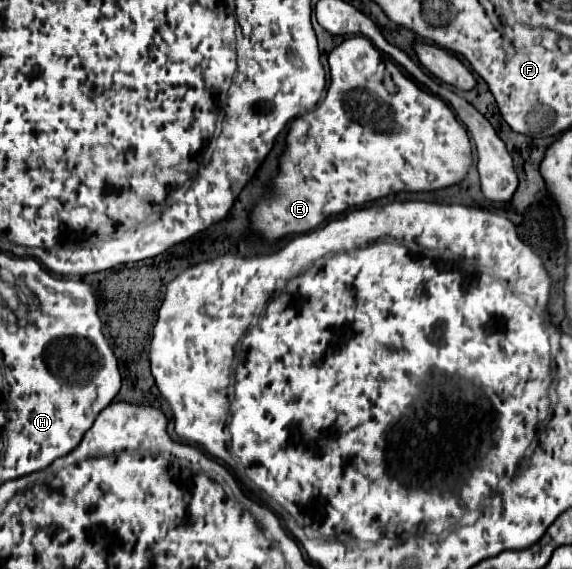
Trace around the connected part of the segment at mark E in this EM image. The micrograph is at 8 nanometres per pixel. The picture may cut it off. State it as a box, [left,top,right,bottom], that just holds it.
[252,37,472,243]

